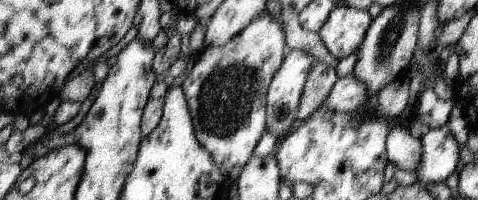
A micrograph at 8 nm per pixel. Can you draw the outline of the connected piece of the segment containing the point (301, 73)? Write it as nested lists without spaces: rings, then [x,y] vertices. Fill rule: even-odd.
[[[300,50],[288,52],[282,62],[281,69],[270,82],[269,91],[266,94],[266,131],[275,135],[278,140],[284,139],[292,131],[298,120],[298,110],[301,103],[301,95],[304,93],[305,81],[309,75],[309,69],[316,59]]]

